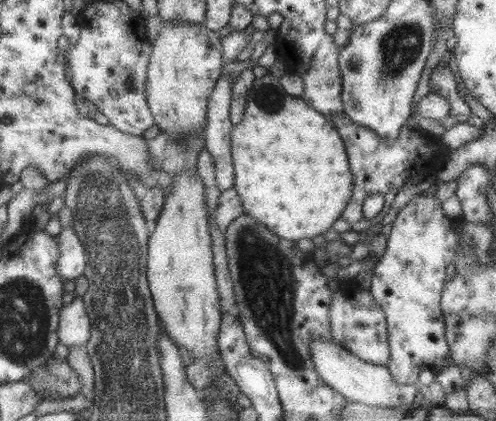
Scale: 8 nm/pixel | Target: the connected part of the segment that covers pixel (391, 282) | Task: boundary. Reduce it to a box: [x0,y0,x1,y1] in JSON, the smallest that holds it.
[368,194,459,385]

